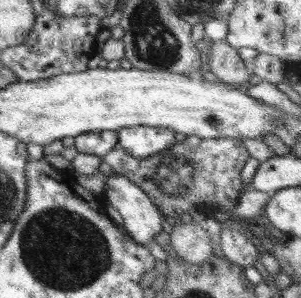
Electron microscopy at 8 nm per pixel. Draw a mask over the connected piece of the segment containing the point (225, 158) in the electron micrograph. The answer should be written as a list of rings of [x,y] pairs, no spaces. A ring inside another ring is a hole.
[[[189,136],[153,156],[133,158],[122,146],[102,156],[113,172],[127,178],[152,199],[163,217],[178,217],[197,207],[208,217],[209,210],[232,209],[243,193],[241,170],[249,160],[249,151],[237,138],[198,138]]]

